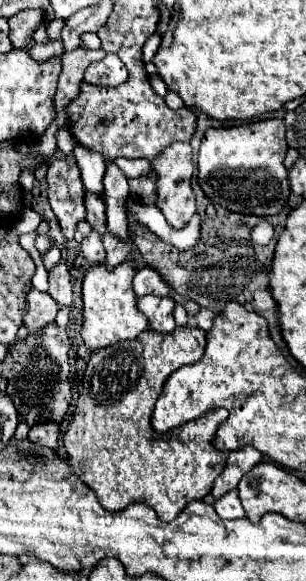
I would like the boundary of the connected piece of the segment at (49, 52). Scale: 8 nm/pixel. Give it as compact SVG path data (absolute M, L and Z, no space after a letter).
M49 39L45 43L35 43L31 49L29 49L29 55L35 59L35 61L47 61L51 59L53 55L61 53L61 41L59 39Z

